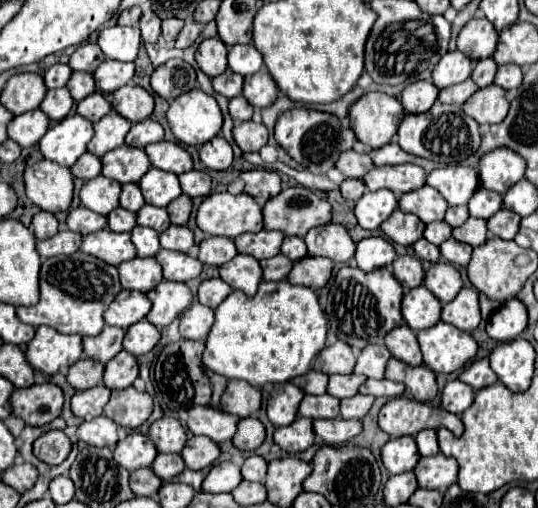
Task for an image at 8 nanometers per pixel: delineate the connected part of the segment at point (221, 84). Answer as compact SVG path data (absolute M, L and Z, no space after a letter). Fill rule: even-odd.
M225 70L221 76L213 78L213 88L217 94L221 94L225 98L239 96L243 90L243 76L235 74L233 70Z

